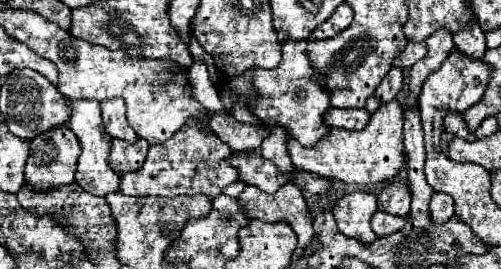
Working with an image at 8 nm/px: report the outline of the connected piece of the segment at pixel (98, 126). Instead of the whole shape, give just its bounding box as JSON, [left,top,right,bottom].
[67,99,121,197]

